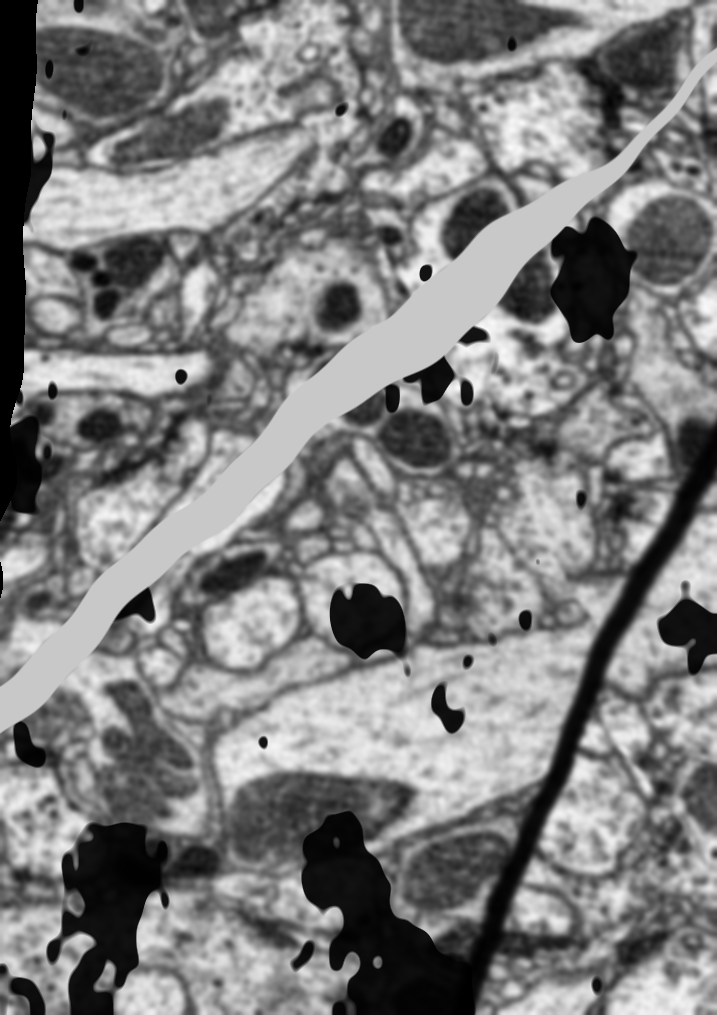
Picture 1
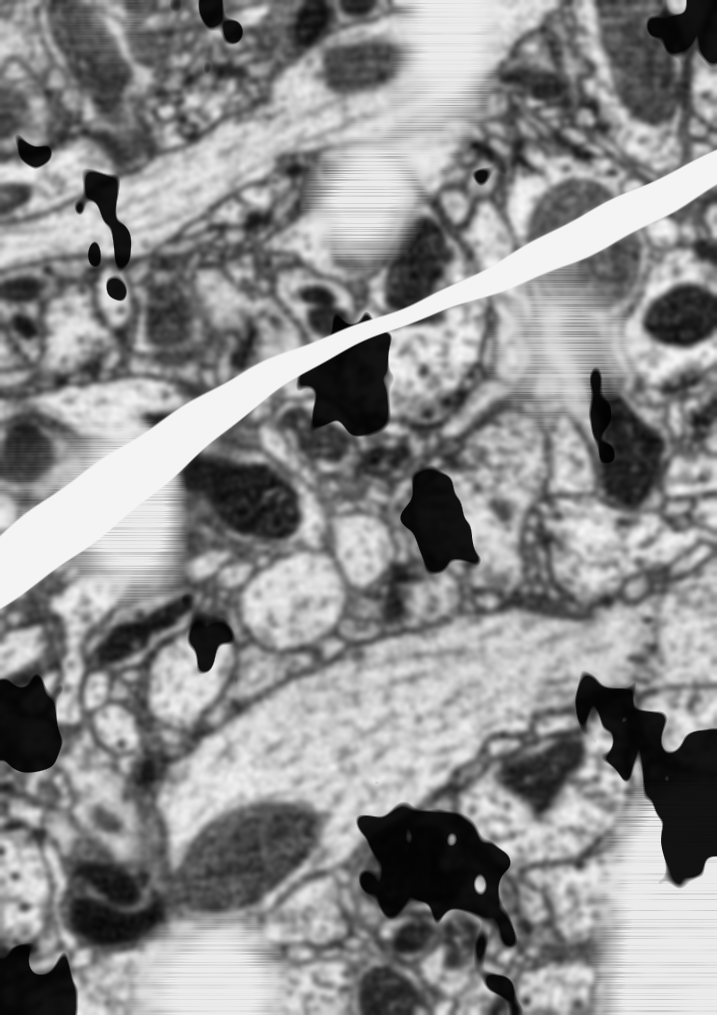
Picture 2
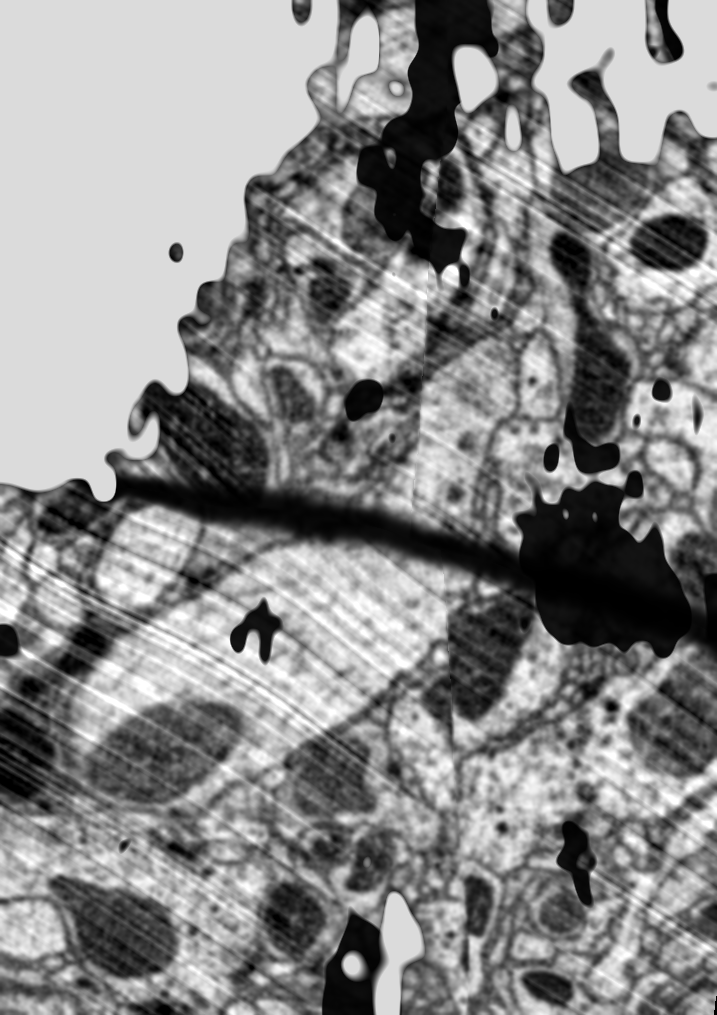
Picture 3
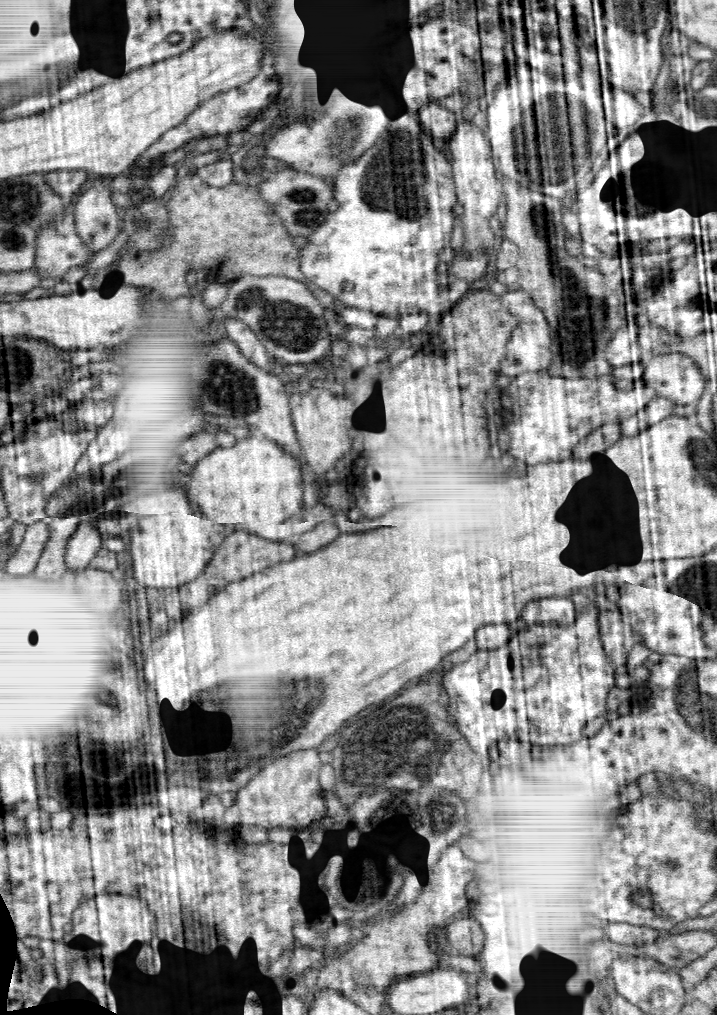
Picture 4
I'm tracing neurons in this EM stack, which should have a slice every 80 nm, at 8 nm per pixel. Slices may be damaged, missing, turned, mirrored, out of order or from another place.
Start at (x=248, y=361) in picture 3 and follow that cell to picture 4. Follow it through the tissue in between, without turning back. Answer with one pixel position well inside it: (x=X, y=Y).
(x=246, y=341)

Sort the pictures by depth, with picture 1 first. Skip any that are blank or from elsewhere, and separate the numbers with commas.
1, 4, 2, 3

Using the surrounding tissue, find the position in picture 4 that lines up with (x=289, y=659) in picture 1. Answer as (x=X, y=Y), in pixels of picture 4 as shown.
(x=217, y=562)

